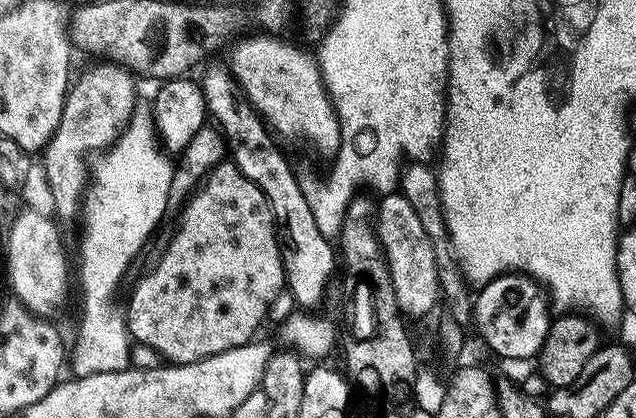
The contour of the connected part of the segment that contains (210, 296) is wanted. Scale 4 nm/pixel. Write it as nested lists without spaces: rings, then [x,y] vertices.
[[[216,164],[181,215],[181,229],[170,238],[161,261],[134,286],[129,296],[128,335],[138,344],[151,346],[170,365],[199,362],[252,341],[269,307],[286,287],[279,229],[269,200],[237,164]]]

